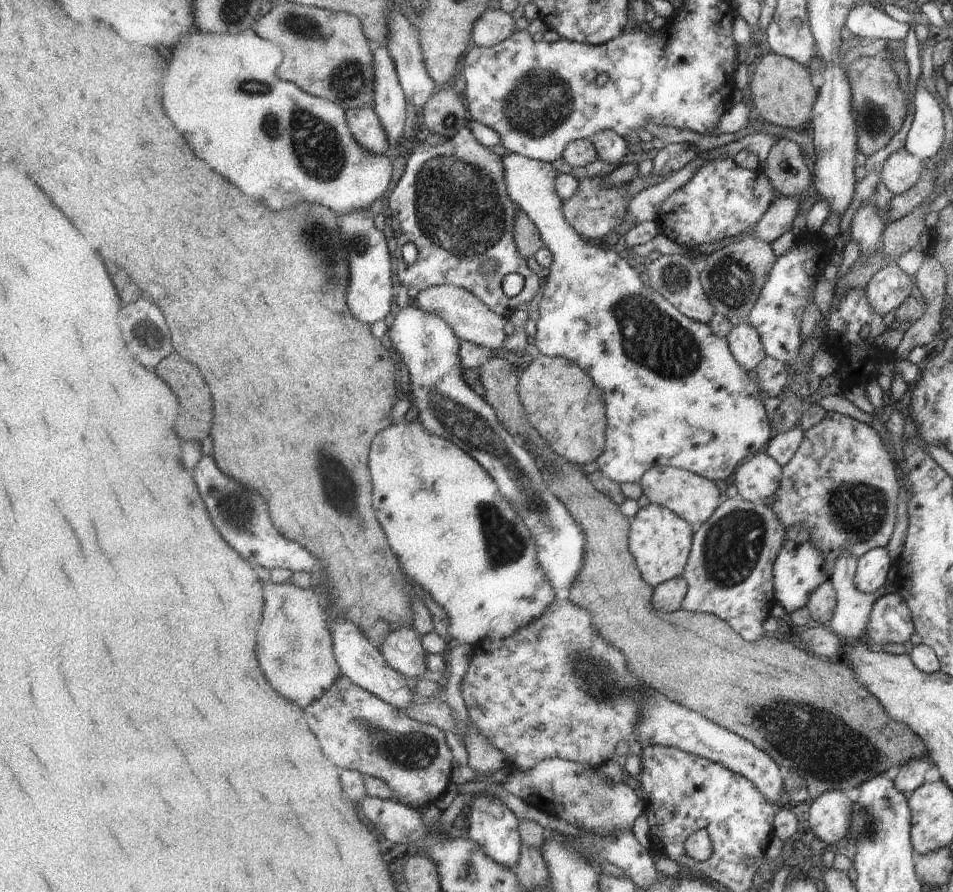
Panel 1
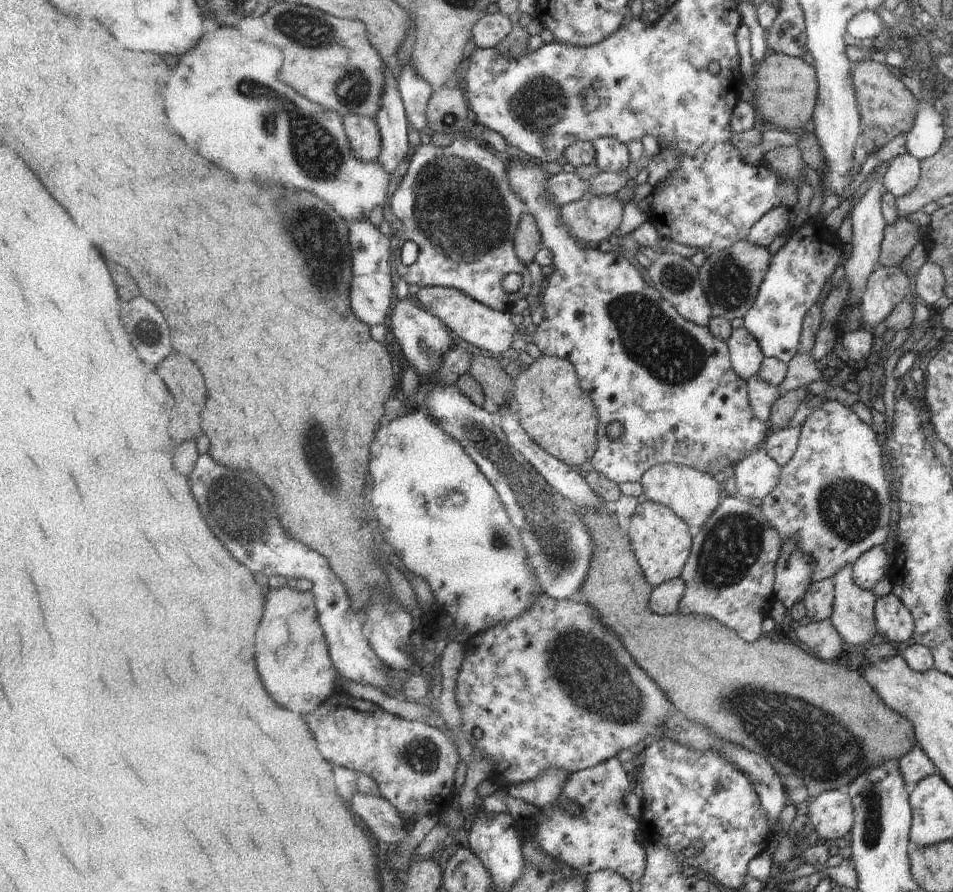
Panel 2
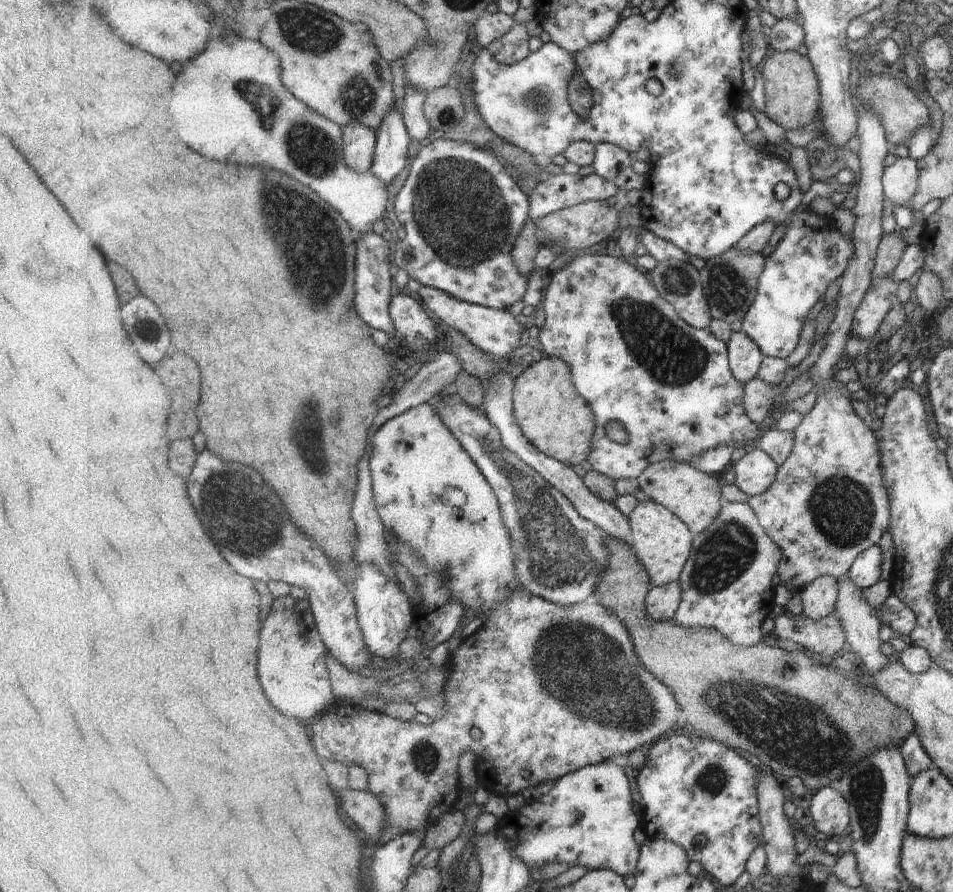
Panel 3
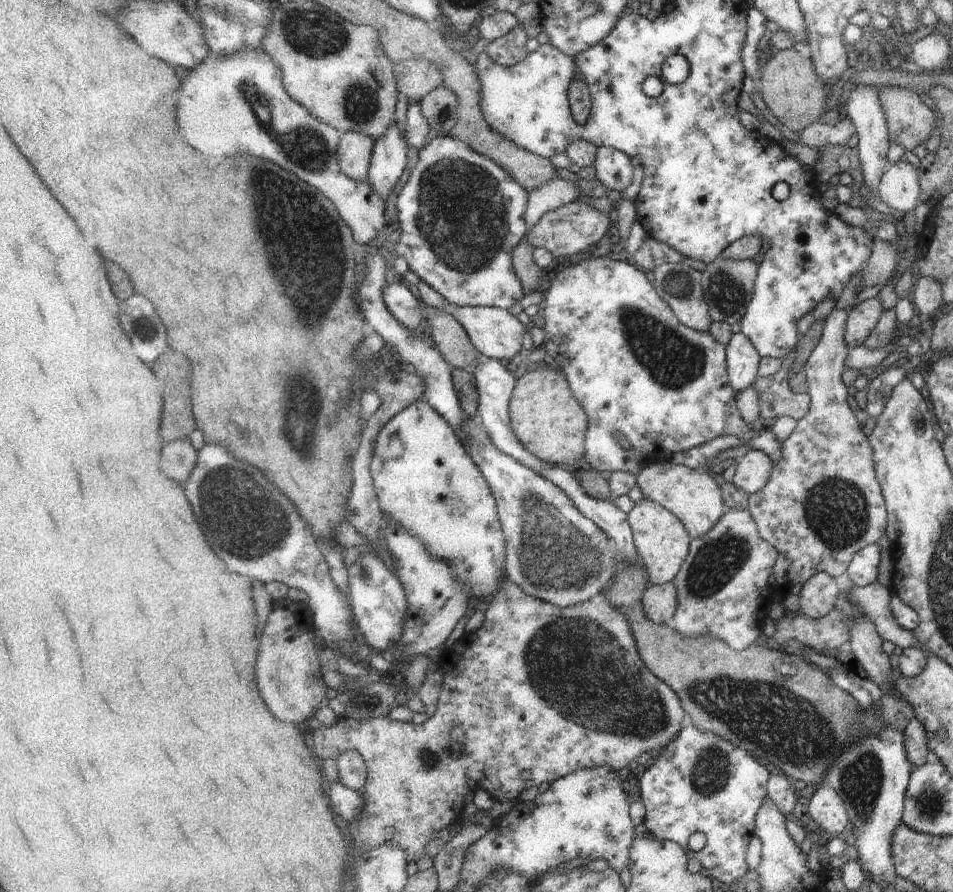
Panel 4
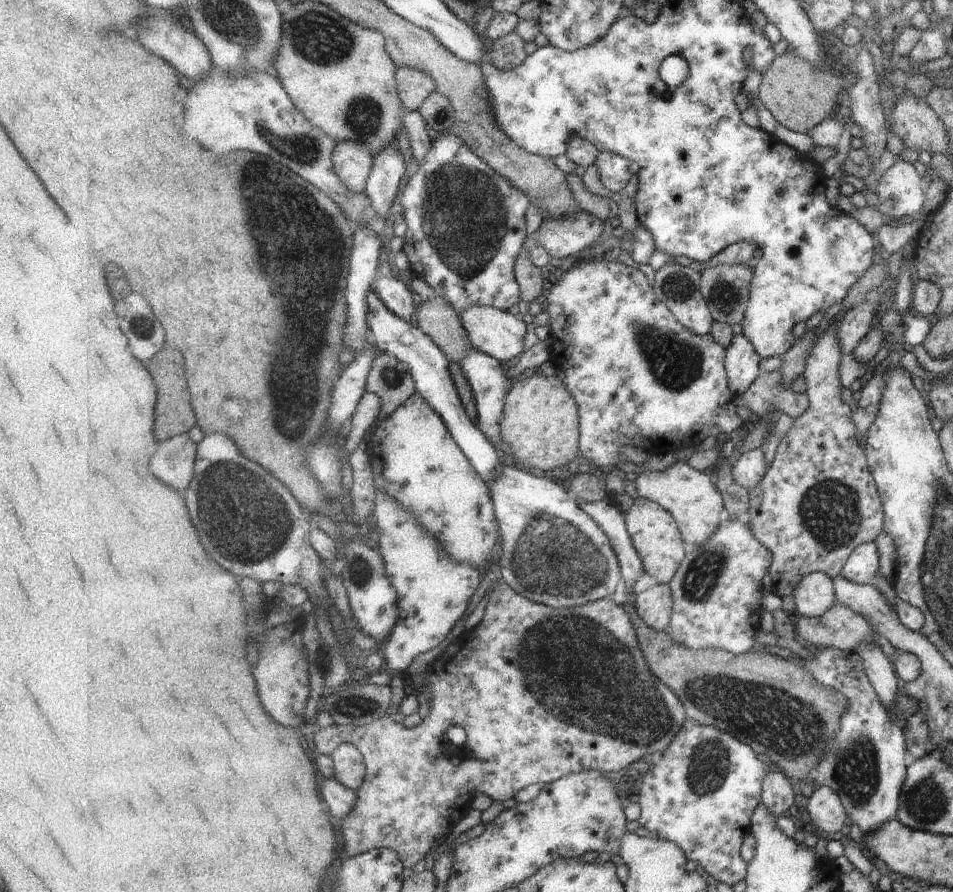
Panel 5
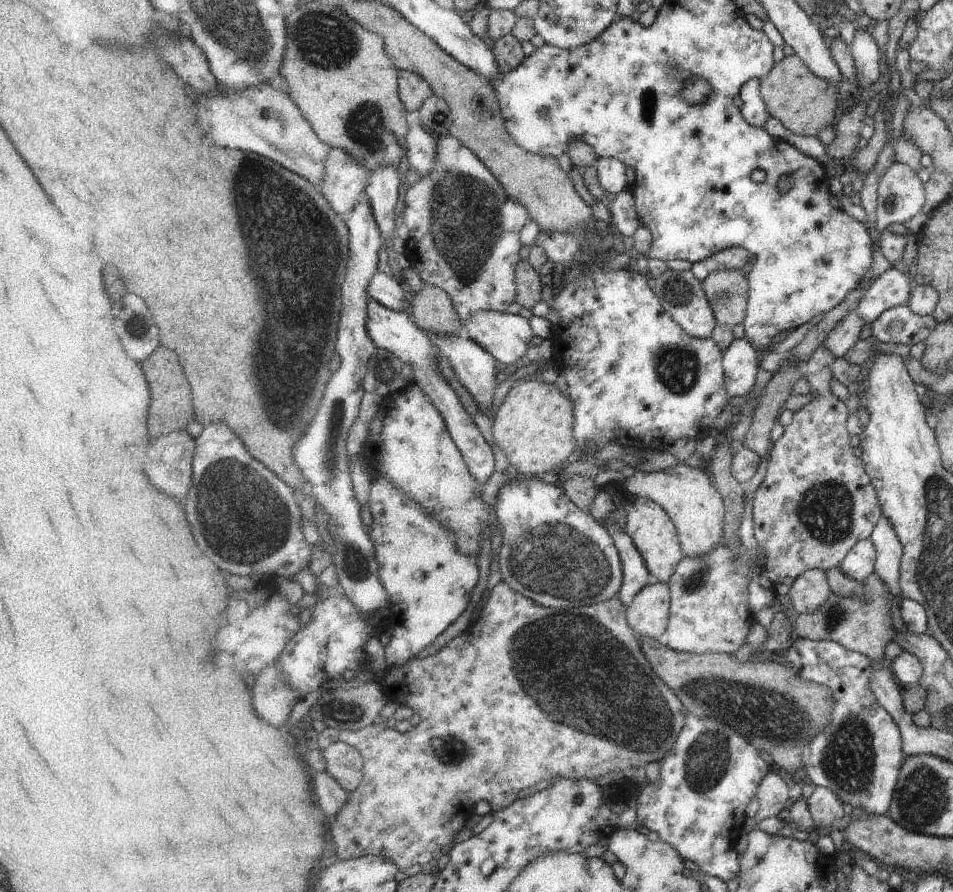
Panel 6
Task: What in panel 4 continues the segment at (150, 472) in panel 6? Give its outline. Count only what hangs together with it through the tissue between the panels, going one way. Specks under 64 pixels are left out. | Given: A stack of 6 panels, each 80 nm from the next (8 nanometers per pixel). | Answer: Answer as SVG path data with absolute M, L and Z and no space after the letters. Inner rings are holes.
M189 438L177 440L177 442L165 442L163 448L163 470L171 478L185 482L191 474L198 461L198 451L193 448Z

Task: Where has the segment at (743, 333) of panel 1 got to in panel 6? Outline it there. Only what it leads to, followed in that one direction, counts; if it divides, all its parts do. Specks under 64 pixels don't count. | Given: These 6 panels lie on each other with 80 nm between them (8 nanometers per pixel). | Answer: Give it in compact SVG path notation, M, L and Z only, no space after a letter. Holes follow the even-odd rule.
M744 337L735 339L724 351L726 389L731 396L745 396L757 384L759 360L756 348Z

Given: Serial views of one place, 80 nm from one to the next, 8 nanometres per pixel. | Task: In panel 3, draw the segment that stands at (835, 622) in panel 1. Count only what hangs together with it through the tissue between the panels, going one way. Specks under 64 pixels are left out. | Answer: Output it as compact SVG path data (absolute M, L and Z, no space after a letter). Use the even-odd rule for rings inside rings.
M843 575L838 579L838 599L836 602L835 616L841 623L843 632L847 639L847 649L853 650L860 655L862 666L869 669L873 674L876 674L881 667L888 664L887 658L884 657L878 650L882 638L880 636L880 624L874 611L873 605L867 600L867 597L850 578L850 575Z

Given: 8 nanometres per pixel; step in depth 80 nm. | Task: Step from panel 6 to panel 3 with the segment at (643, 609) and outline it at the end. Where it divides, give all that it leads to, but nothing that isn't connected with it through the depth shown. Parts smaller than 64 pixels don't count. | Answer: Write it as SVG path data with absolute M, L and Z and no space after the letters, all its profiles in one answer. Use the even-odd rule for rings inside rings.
M673 581L660 587L654 586L648 592L646 600L648 613L655 620L673 620L683 594L684 590L679 581Z

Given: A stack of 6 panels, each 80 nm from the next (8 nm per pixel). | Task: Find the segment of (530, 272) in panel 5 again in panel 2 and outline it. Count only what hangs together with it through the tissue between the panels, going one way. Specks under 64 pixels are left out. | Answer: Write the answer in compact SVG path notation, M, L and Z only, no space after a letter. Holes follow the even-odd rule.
M527 212L523 219L520 220L518 231L514 236L514 247L517 256L527 266L535 265L534 258L537 253L544 247L544 240L535 217Z

